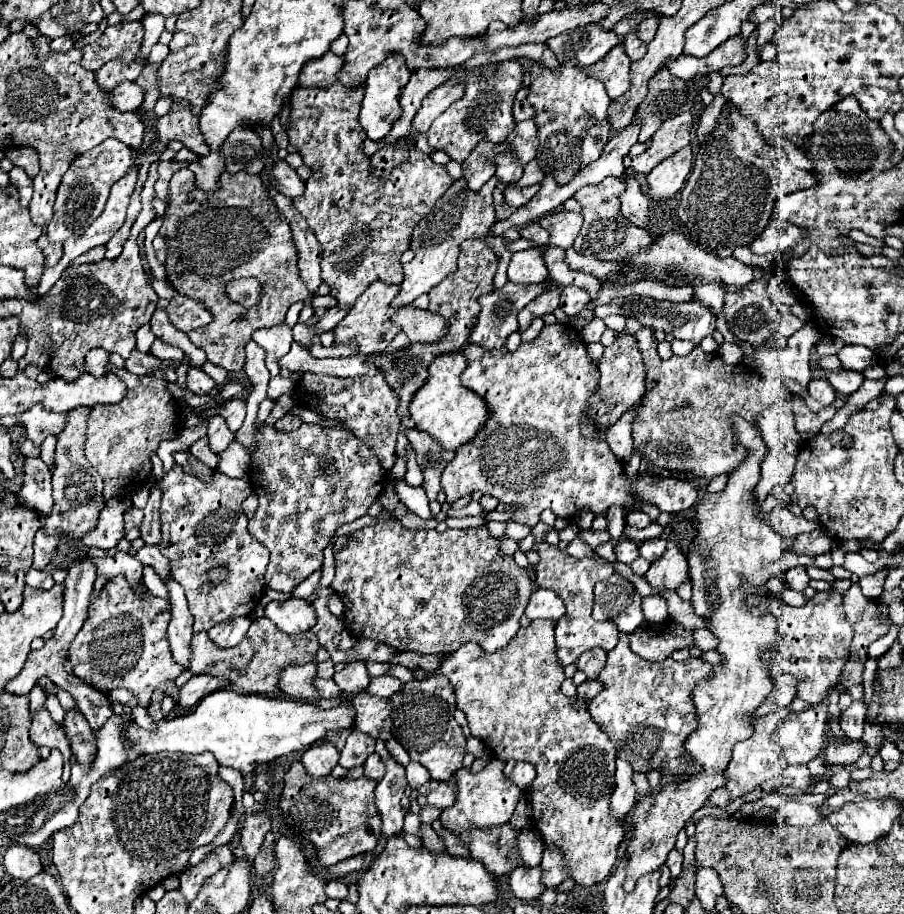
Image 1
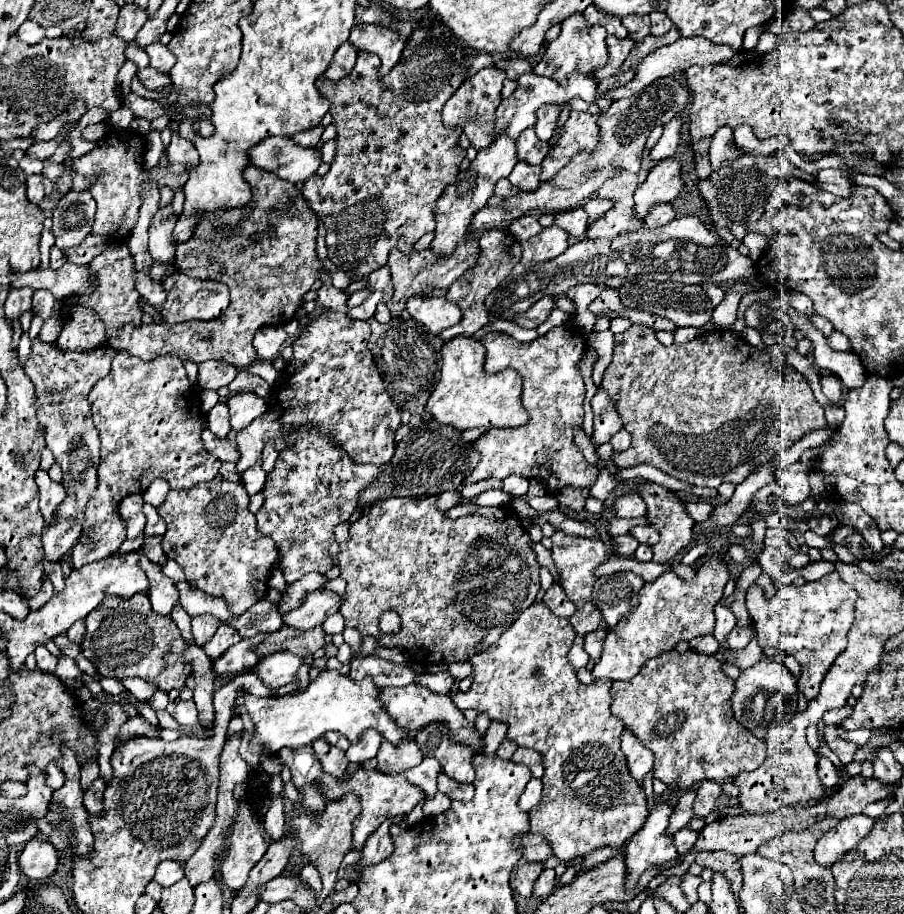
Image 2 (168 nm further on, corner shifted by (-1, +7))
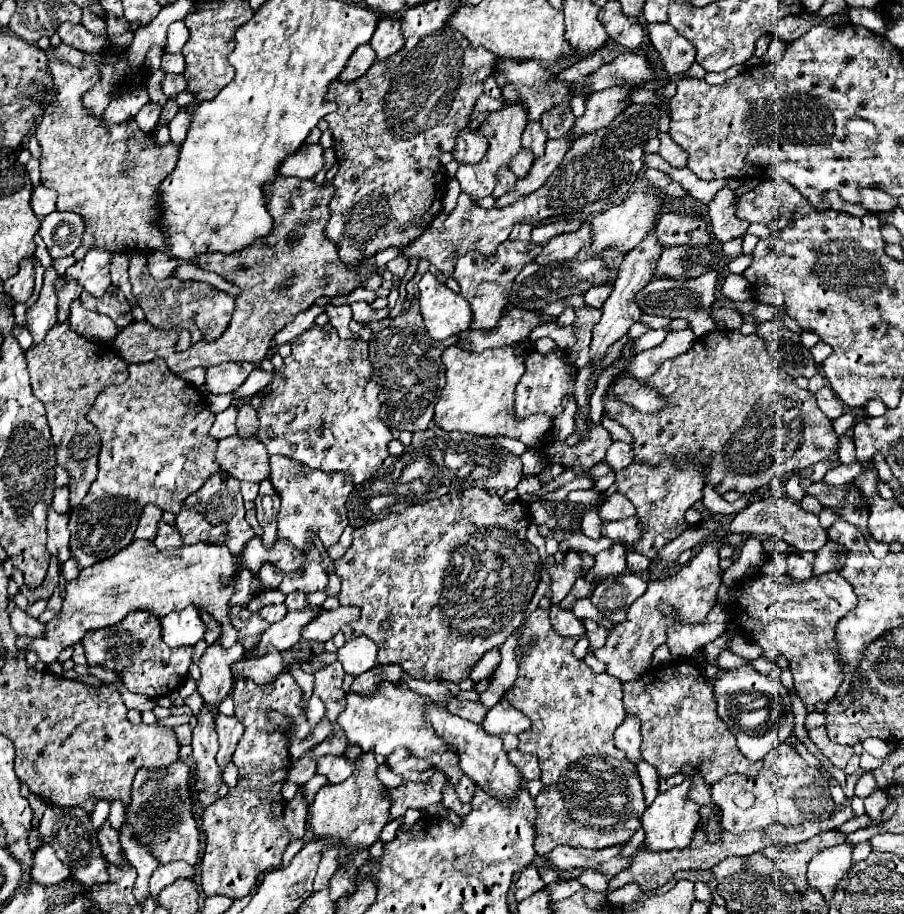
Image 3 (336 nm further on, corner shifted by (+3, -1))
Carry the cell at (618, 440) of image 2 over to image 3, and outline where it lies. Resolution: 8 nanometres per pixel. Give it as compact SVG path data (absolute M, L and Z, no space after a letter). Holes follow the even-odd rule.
M614 441L604 459L606 463L610 463L610 467L614 467L614 471L624 469L626 465L630 465L630 445L624 441Z

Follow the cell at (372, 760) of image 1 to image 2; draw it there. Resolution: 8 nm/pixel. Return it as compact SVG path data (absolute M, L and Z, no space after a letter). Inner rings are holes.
M382 741L376 759L378 759L378 769L382 773L398 775L406 769L412 769L412 767L420 765L424 755L414 741L404 741L400 745L392 745L388 741Z

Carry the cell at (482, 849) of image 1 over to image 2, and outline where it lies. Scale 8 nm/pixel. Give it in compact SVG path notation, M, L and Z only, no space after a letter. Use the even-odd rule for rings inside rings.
M528 833L528 839L524 835L524 839L520 839L520 841L524 841L524 843L520 843L524 847L524 853L526 853L522 857L524 861L540 861L540 863L544 863L550 855L554 855L550 841L546 841L542 835Z

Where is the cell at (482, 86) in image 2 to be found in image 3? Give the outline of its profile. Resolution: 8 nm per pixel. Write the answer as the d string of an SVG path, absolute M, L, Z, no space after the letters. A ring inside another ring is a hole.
M464 127L456 139L454 159L460 163L478 163L488 151L488 139L480 133L480 129Z

